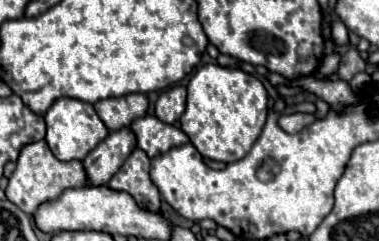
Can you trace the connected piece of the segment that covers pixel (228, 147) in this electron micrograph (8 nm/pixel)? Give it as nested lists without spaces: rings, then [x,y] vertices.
[[[205,64],[187,84],[187,108],[179,124],[203,158],[235,162],[249,154],[253,142],[261,134],[267,112],[267,92],[257,78],[241,70]]]

